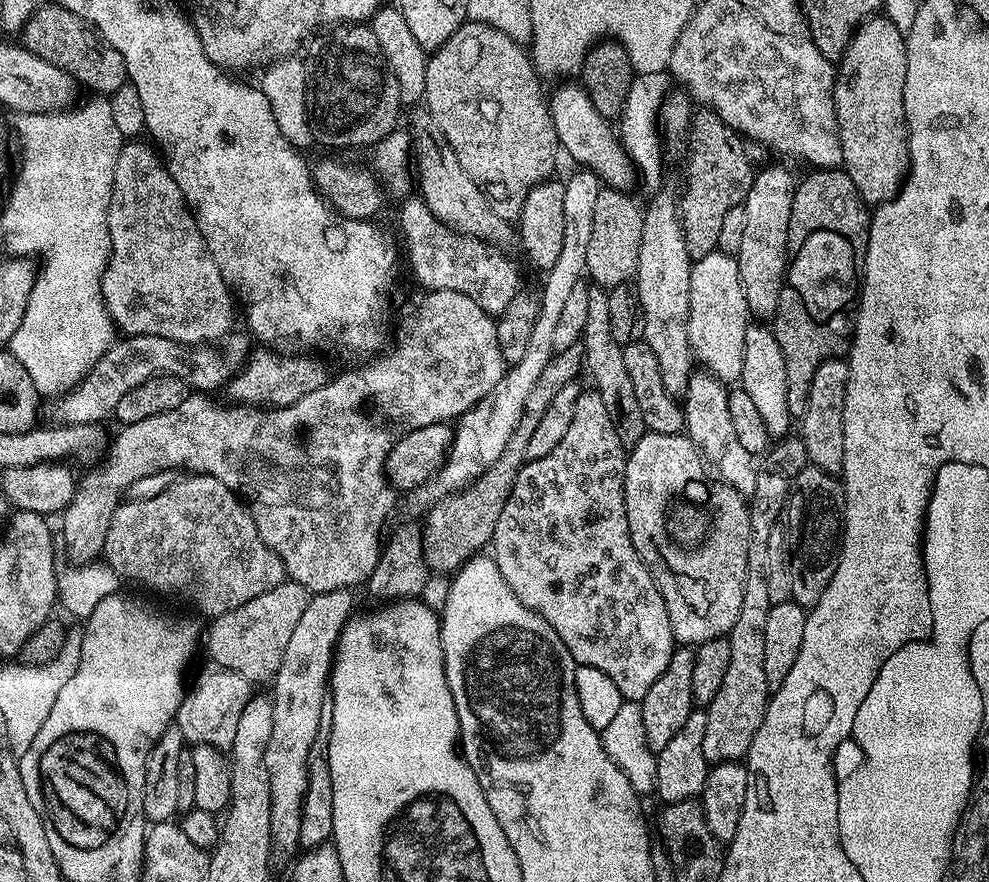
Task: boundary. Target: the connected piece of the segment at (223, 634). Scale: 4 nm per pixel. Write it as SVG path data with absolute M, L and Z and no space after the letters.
M285 579L283 584L274 586L274 590L266 590L266 594L242 602L238 610L215 617L211 621L212 633L206 636L207 659L227 670L237 671L251 682L271 681L282 662L286 642L290 642L290 634L294 634L294 626L298 626L298 618L302 618L302 610L306 610L309 599L307 588L295 580Z

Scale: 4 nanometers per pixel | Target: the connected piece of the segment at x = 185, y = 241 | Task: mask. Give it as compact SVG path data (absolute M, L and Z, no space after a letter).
M128 142L121 148L116 156L116 169L114 170L114 186L110 194L108 203L108 237L110 238L110 254L108 255L108 265L104 267L104 273L100 279L100 296L104 300L104 306L108 311L108 317L111 318L113 325L124 336L161 336L176 340L179 344L189 346L208 346L213 342L220 342L233 331L232 325L232 304L234 305L234 296L228 287L228 283L218 274L218 266L198 230L196 220L192 216L192 209L184 200L182 190L178 190L178 182L168 172L167 167L162 163L155 147L147 148L140 142Z

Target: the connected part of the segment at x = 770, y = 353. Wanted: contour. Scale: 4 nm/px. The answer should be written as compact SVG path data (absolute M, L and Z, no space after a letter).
M752 322L744 331L744 345L742 346L742 374L739 387L750 394L759 417L766 424L769 437L783 438L789 435L788 395L786 394L786 358L782 358L782 346L778 346L778 338L771 327L764 322Z

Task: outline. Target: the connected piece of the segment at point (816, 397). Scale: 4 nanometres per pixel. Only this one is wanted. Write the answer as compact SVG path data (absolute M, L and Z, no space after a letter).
M833 358L824 360L814 370L810 388L808 390L808 401L804 407L804 414L799 421L800 429L798 435L804 441L808 462L811 467L820 468L823 472L833 474L839 473L844 467L844 435L842 434L842 410L844 409L844 387L848 381L848 365L843 359Z

